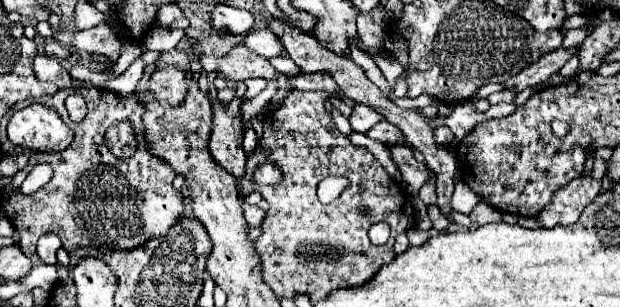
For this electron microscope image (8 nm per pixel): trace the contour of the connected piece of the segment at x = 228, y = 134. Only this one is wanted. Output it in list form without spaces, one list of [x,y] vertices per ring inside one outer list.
[[[210,89],[210,97],[214,99],[214,127],[208,145],[210,155],[220,163],[220,167],[240,179],[246,173],[246,153],[240,147],[240,103],[244,99],[232,99],[228,109],[224,109],[216,99],[216,89]]]

